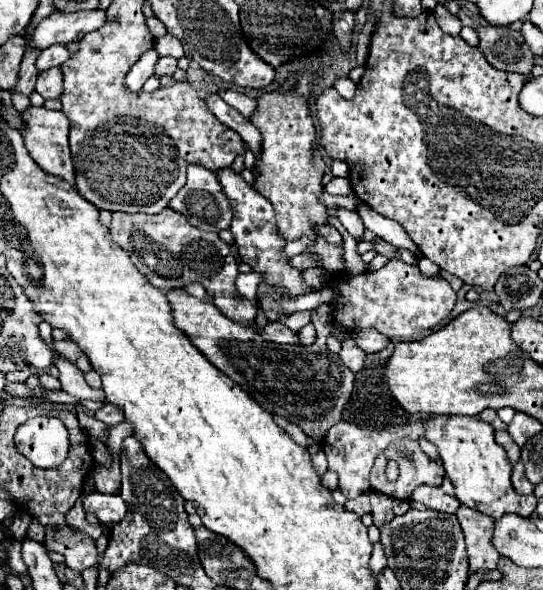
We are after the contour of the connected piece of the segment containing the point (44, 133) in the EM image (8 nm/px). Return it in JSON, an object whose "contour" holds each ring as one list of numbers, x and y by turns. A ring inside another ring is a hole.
{"contour":[[29,107,27,111,21,113,23,117,23,137,25,137,25,147,31,153,33,161,43,169,49,171,51,175,59,175,69,183,75,183,75,171,73,171,73,161,69,153,69,119,65,119,63,111,51,111,45,107]]}

